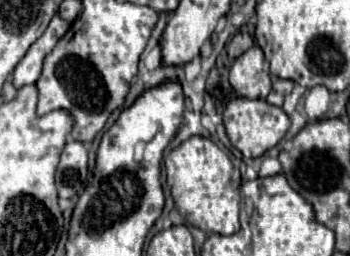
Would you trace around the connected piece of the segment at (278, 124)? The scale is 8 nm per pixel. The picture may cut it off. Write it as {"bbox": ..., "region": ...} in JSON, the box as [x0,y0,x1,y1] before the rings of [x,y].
{"bbox":[224,97,290,159],"region":[[[238,97],[238,99],[232,99],[224,109],[224,127],[226,127],[230,143],[244,157],[254,159],[254,157],[262,157],[268,149],[272,149],[286,135],[286,131],[290,127],[290,119],[282,107],[270,105],[264,99],[252,101],[252,99]]]}

